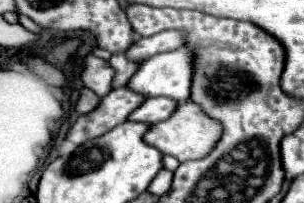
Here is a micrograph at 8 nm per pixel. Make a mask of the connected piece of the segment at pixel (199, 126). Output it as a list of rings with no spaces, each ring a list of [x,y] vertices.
[[[183,103],[167,121],[155,123],[145,133],[145,141],[157,147],[163,155],[173,155],[179,161],[191,161],[191,159],[207,157],[221,139],[221,131],[223,131],[221,123],[217,119],[211,119],[197,103]]]

